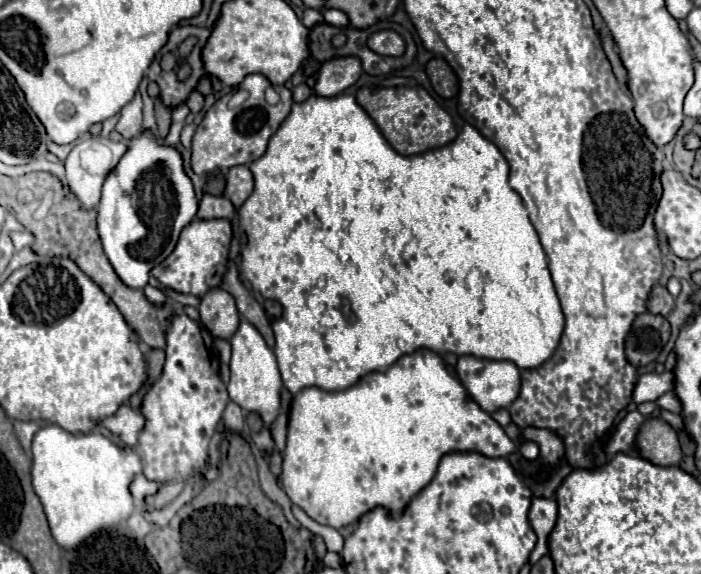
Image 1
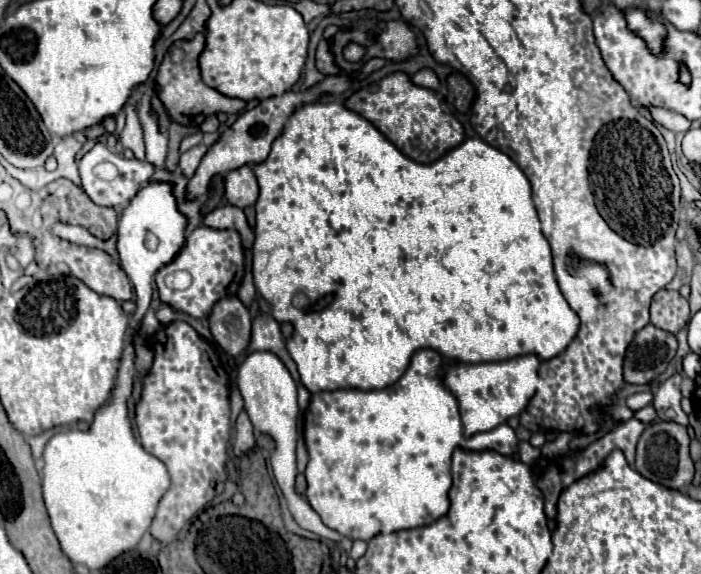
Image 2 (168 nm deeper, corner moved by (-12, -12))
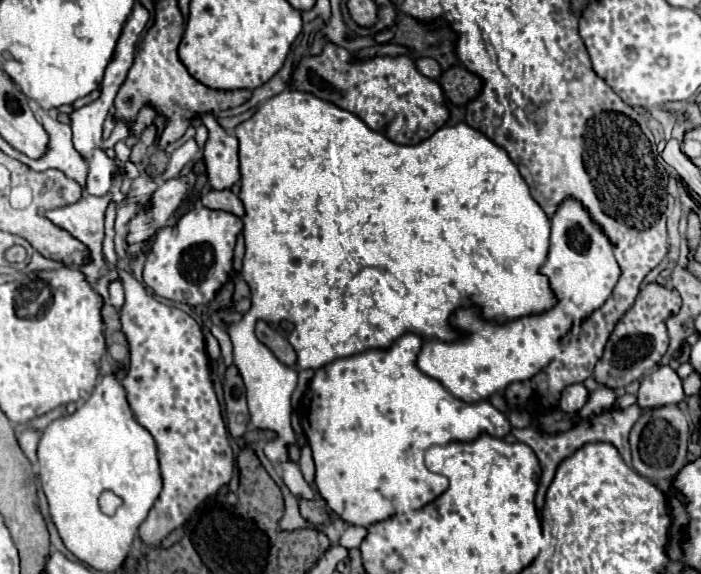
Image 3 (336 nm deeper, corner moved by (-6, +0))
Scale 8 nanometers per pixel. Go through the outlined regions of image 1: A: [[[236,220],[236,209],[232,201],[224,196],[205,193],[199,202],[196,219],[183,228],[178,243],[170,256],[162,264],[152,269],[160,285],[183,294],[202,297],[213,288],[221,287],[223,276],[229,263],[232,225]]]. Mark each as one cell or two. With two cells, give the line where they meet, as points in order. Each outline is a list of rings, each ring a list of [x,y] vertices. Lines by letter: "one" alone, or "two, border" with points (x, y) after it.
A: two, border (196, 217), (226, 218), (233, 221)

